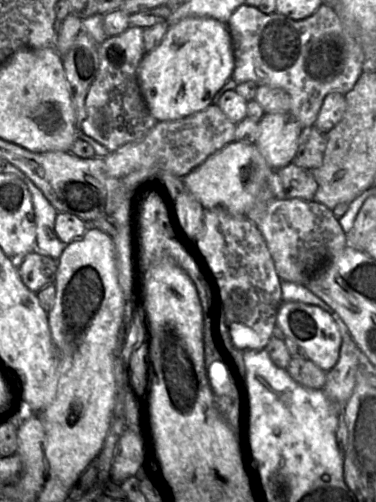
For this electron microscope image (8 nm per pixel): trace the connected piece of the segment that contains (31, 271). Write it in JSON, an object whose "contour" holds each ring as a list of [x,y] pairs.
{"contour":[[[32,251],[17,260],[18,272],[23,283],[36,294],[55,281],[57,265],[57,260],[38,251]]]}

